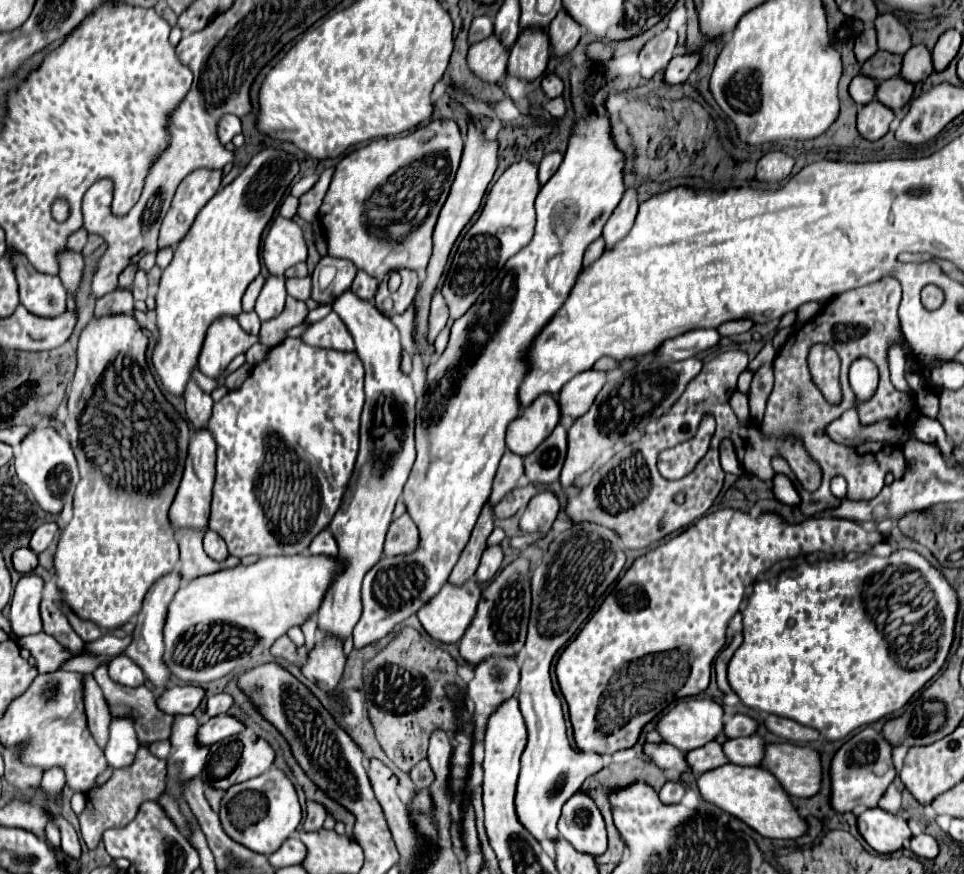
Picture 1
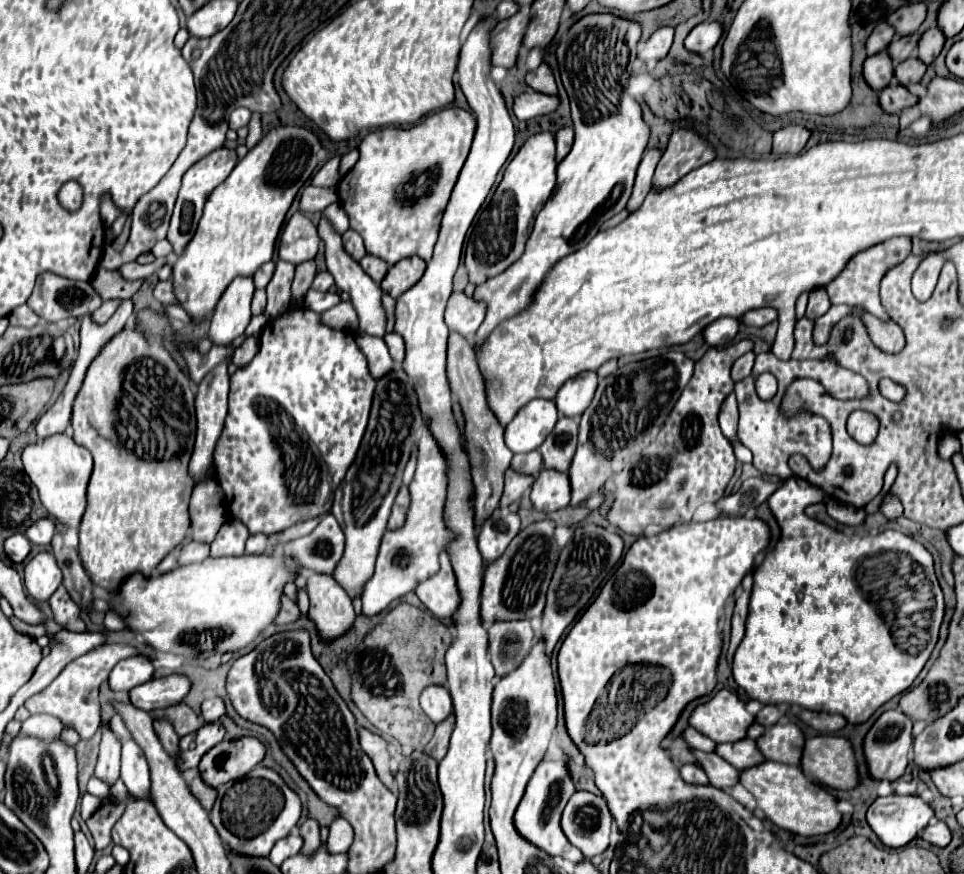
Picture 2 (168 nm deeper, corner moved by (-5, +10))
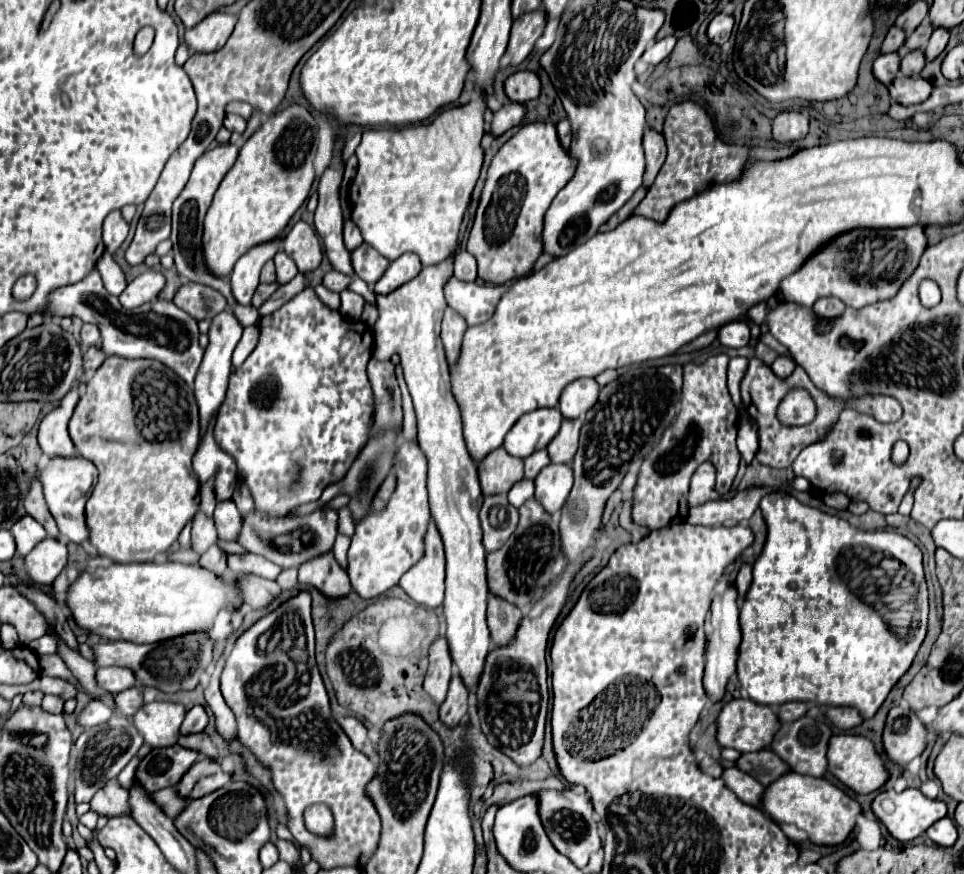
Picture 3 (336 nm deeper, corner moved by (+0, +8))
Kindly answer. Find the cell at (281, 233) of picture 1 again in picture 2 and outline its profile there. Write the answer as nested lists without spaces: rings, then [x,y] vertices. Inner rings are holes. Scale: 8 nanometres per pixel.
[[[295,212],[285,224],[279,238],[279,258],[291,264],[313,260],[319,250],[319,236],[315,224],[301,212]]]

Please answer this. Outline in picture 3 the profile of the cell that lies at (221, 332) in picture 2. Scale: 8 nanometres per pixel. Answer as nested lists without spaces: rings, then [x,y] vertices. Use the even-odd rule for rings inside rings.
[[[280,240],[260,244],[258,248],[252,248],[252,252],[248,252],[246,256],[242,256],[236,262],[236,268],[230,274],[230,288],[232,288],[232,296],[238,304],[242,304],[242,306],[250,304],[252,294],[258,286],[260,268],[264,266],[264,262],[274,258],[274,254],[278,252],[278,246],[280,246]]]

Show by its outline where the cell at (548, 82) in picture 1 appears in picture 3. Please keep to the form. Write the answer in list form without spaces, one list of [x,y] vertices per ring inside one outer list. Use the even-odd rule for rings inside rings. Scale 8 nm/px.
[[[522,70],[522,72],[512,74],[504,82],[504,88],[506,88],[506,94],[508,94],[510,100],[514,100],[514,102],[528,102],[528,100],[534,100],[534,98],[540,96],[542,84],[540,84],[540,78],[538,78],[536,72]]]

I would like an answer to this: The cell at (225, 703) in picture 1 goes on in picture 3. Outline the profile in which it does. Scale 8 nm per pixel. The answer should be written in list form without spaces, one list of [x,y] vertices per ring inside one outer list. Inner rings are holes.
[[[194,706],[184,718],[184,722],[180,726],[180,734],[202,732],[202,730],[206,730],[206,726],[208,726],[208,714],[206,714],[204,706]]]

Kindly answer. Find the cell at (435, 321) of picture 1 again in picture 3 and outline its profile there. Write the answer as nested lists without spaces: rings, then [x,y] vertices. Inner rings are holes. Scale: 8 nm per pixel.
[[[460,250],[456,254],[456,260],[454,260],[454,276],[458,280],[464,280],[464,282],[474,282],[476,280],[476,260],[466,250]]]

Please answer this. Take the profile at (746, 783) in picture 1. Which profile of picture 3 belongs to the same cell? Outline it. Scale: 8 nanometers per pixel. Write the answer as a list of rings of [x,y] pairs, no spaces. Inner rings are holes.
[[[786,772],[778,780],[766,786],[762,794],[762,810],[774,818],[788,824],[796,824],[804,830],[814,844],[840,844],[846,840],[850,830],[856,824],[856,816],[860,814],[860,804],[844,794],[840,788],[830,784],[824,778],[812,778],[796,772]]]

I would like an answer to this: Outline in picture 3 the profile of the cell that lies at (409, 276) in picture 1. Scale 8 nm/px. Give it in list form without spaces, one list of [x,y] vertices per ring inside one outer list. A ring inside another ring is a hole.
[[[402,254],[398,260],[390,262],[388,270],[376,282],[374,290],[376,290],[376,294],[390,294],[396,288],[400,288],[402,284],[416,278],[416,274],[420,274],[420,270],[422,270],[422,264],[416,254]]]

